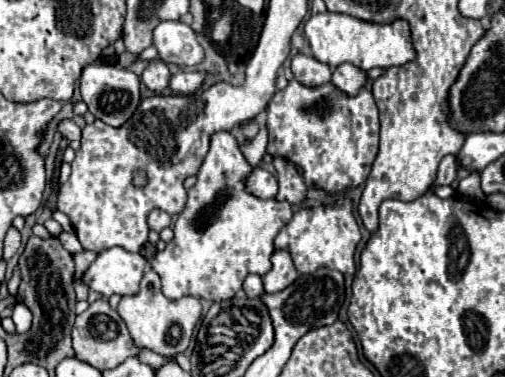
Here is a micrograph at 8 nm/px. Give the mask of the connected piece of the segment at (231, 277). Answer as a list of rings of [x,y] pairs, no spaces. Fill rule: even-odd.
[[[215,132],[211,136],[209,152],[197,172],[197,184],[189,190],[187,206],[173,226],[175,238],[151,260],[153,270],[161,276],[167,298],[195,296],[211,302],[229,300],[241,290],[249,274],[263,276],[271,270],[273,240],[279,228],[291,220],[293,210],[289,202],[261,200],[245,192],[243,178],[251,170],[237,140],[229,132]]]

